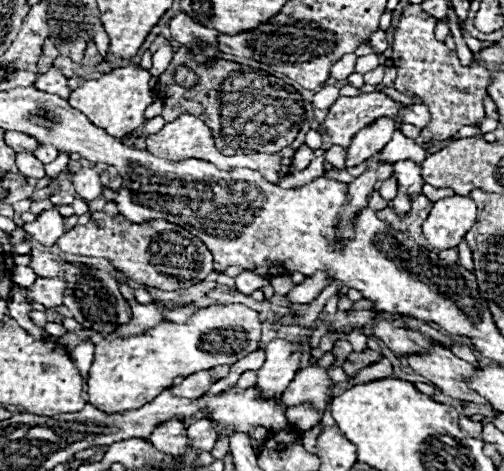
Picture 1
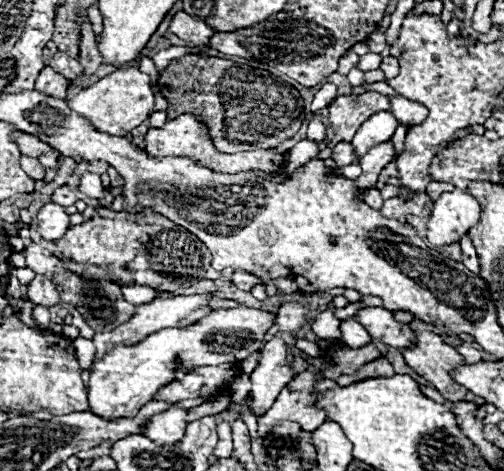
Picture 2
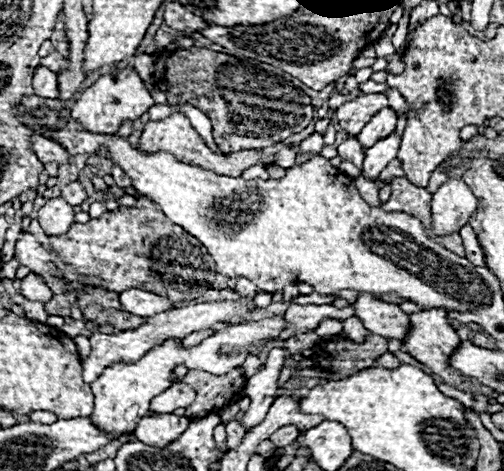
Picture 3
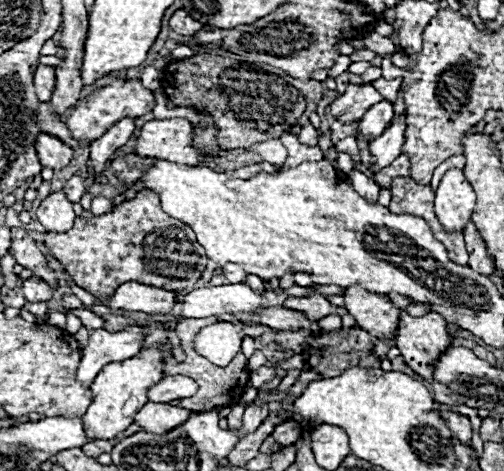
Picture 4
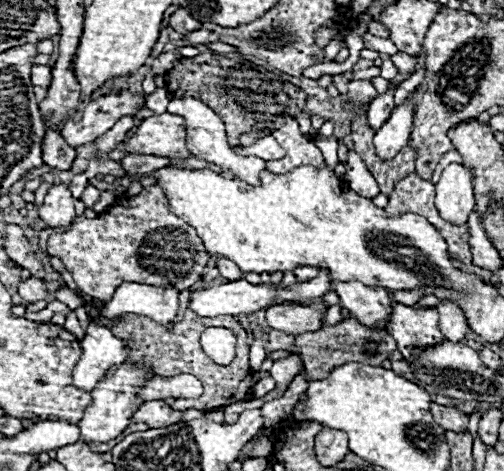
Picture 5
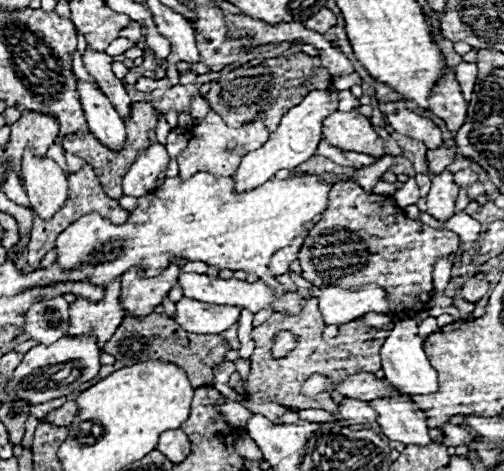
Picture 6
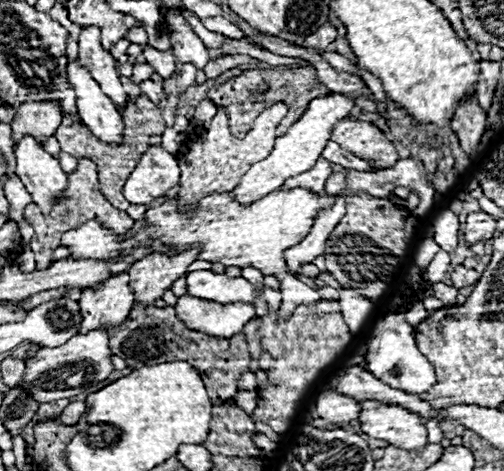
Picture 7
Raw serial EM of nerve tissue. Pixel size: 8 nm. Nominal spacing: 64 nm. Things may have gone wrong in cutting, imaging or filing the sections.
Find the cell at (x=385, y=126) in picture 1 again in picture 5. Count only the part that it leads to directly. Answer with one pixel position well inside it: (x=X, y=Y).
(x=378, y=112)

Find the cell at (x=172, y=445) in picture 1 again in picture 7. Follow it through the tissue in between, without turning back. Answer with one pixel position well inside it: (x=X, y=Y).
(x=335, y=409)

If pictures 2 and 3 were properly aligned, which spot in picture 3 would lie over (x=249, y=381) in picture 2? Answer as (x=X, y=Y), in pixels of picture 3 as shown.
(x=248, y=388)

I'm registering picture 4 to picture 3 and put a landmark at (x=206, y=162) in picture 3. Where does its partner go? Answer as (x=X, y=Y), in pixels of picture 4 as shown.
(x=207, y=162)

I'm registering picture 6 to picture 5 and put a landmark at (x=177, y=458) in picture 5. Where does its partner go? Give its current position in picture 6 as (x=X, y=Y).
(x=326, y=458)

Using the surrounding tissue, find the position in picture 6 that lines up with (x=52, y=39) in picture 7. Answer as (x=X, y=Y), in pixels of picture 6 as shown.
(x=55, y=39)

